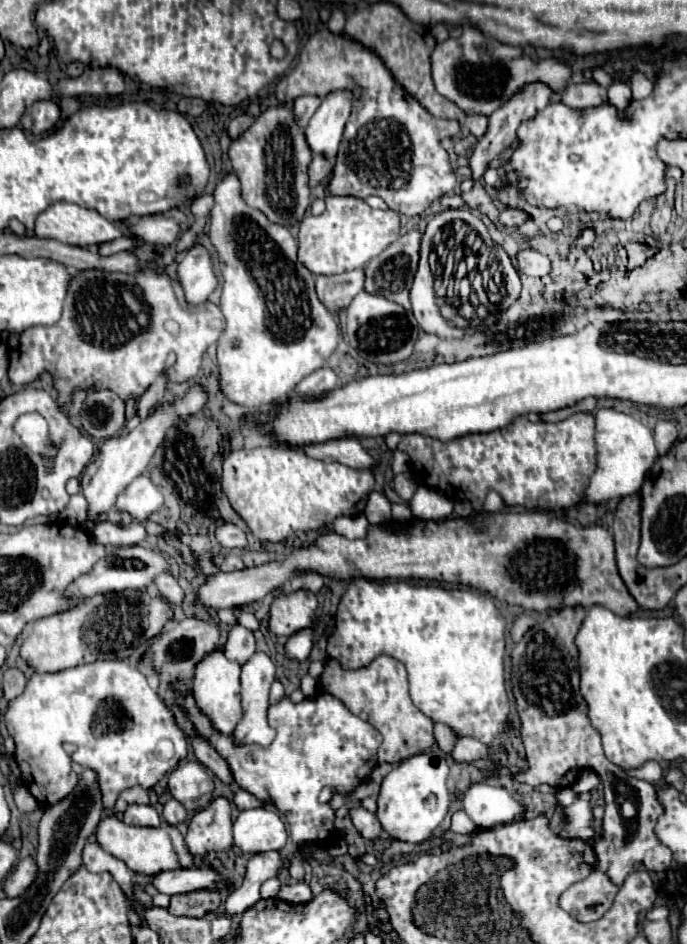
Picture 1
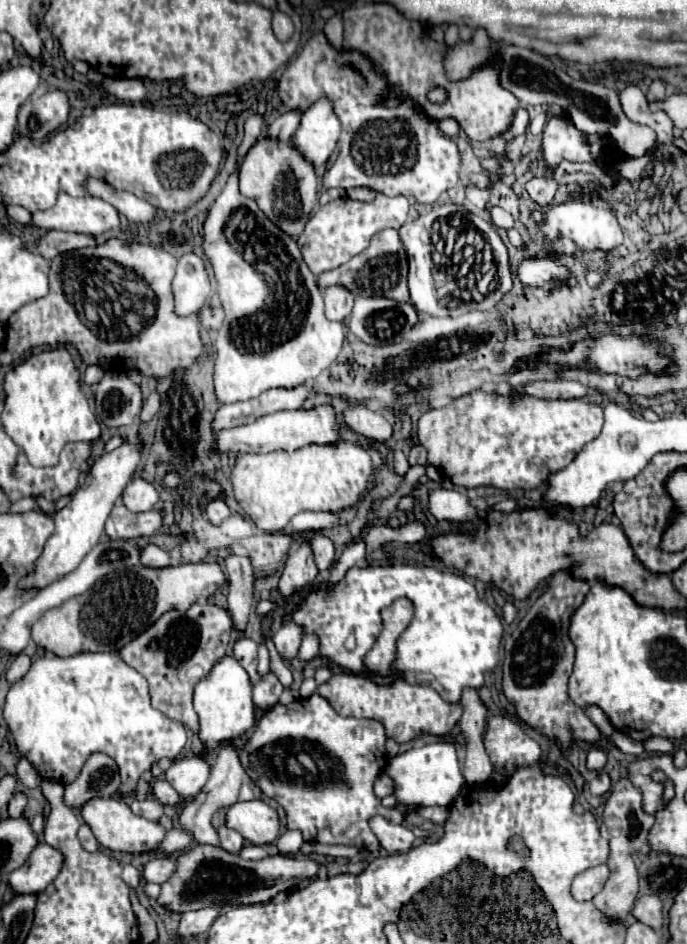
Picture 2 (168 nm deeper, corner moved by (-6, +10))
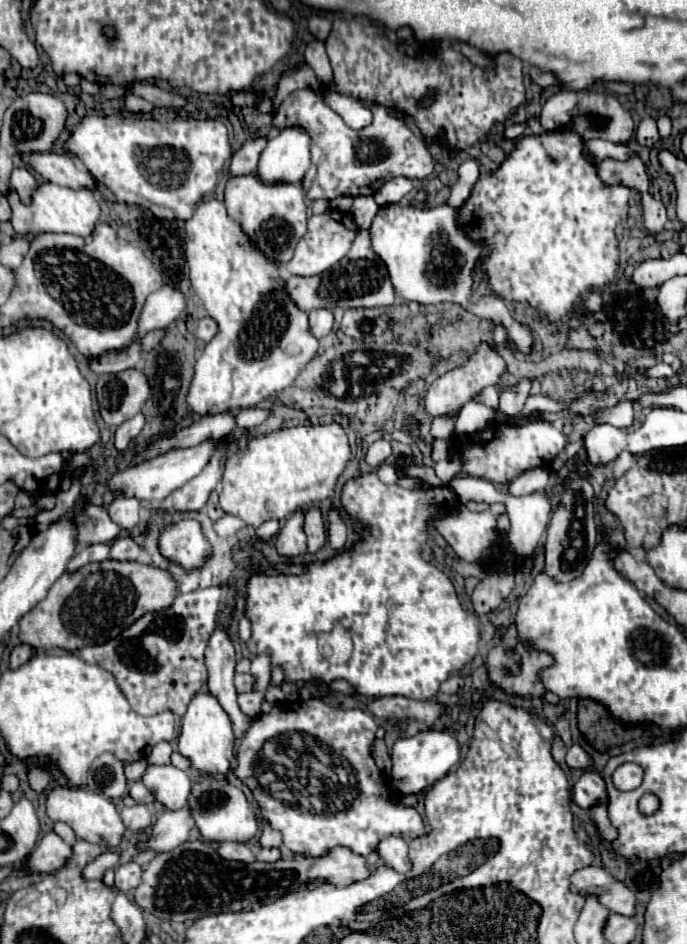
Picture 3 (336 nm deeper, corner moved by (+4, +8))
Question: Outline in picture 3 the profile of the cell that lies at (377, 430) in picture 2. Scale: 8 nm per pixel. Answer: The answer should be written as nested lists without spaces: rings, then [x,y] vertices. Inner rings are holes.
[[[243,408],[237,412],[237,426],[249,426],[249,428],[255,428],[259,424],[263,424],[263,420],[267,420],[269,416],[269,410],[267,408]]]

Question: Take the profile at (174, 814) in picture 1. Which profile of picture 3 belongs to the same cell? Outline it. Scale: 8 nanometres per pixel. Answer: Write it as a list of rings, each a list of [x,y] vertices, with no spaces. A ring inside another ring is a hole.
[[[139,780],[139,782],[133,782],[129,794],[131,794],[131,798],[133,798],[135,802],[139,802],[139,804],[153,804],[153,802],[155,802],[153,792],[151,792],[141,780]]]

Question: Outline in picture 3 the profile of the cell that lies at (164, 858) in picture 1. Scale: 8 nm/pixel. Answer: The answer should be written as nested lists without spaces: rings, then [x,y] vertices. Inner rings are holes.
[[[53,788],[47,796],[47,814],[53,822],[61,820],[67,822],[77,838],[105,846],[105,848],[117,848],[123,840],[125,828],[119,818],[119,812],[115,810],[115,804],[105,798],[103,794],[97,794],[93,790],[83,788]]]

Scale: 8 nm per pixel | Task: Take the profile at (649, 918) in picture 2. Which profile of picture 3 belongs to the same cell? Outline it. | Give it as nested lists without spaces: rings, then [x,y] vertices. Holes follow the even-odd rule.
[[[587,866],[571,876],[571,890],[583,896],[597,896],[603,906],[621,916],[637,914],[635,894],[619,880],[615,880],[607,870],[599,866]]]

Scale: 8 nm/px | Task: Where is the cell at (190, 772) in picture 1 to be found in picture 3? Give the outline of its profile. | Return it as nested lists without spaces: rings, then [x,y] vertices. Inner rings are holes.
[[[149,766],[143,774],[143,782],[149,786],[149,790],[153,790],[157,802],[169,810],[185,806],[193,786],[189,772],[183,772],[175,766]]]

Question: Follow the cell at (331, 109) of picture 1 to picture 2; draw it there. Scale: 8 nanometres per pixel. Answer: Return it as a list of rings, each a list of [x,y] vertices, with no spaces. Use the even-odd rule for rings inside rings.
[[[327,98],[317,100],[301,116],[297,132],[291,136],[291,144],[303,152],[305,160],[311,160],[313,166],[321,166],[329,160],[339,140],[341,124],[335,118],[333,106]]]

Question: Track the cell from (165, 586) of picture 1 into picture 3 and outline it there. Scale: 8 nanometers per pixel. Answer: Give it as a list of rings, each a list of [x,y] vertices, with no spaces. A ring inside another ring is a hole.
[[[129,536],[119,538],[117,542],[111,544],[111,558],[113,560],[137,560],[139,552],[141,552],[141,548]]]

